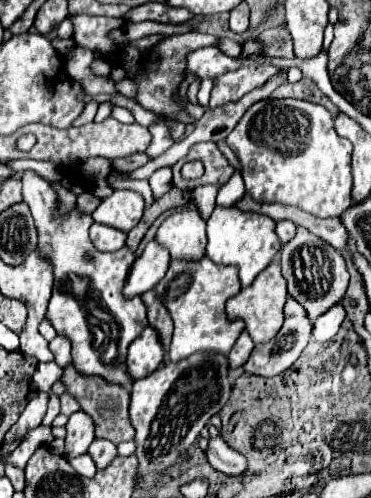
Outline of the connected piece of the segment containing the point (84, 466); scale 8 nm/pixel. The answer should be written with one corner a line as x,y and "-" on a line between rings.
88,453
80,455
78,459
72,459
70,465
72,465
72,467
76,469
76,473
82,475
82,477
94,477
94,475
96,475
96,465
94,465
94,461
92,461
92,457
90,457

